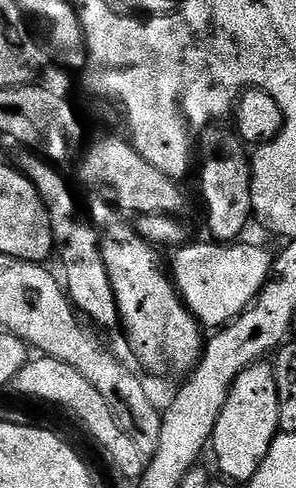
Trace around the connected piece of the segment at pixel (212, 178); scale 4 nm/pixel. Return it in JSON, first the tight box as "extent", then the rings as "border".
{"extent":[198,124,254,245],"border":[[[213,124],[203,129],[199,136],[198,152],[201,156],[200,190],[206,204],[208,214],[208,228],[212,234],[211,239],[215,243],[231,245],[237,243],[248,224],[253,219],[254,207],[252,206],[251,174],[253,172],[252,160],[248,153],[247,145],[243,143],[235,129],[226,128],[224,124]]]}

